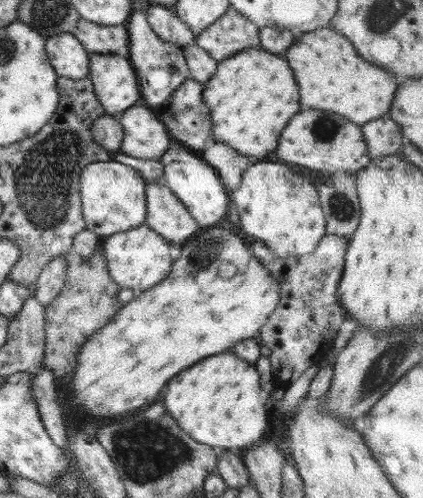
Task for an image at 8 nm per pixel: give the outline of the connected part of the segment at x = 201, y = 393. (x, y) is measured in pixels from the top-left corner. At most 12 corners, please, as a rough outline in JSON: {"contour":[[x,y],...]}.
{"contour":[[228,351],[169,381],[161,403],[213,449],[267,429],[255,364]]}

